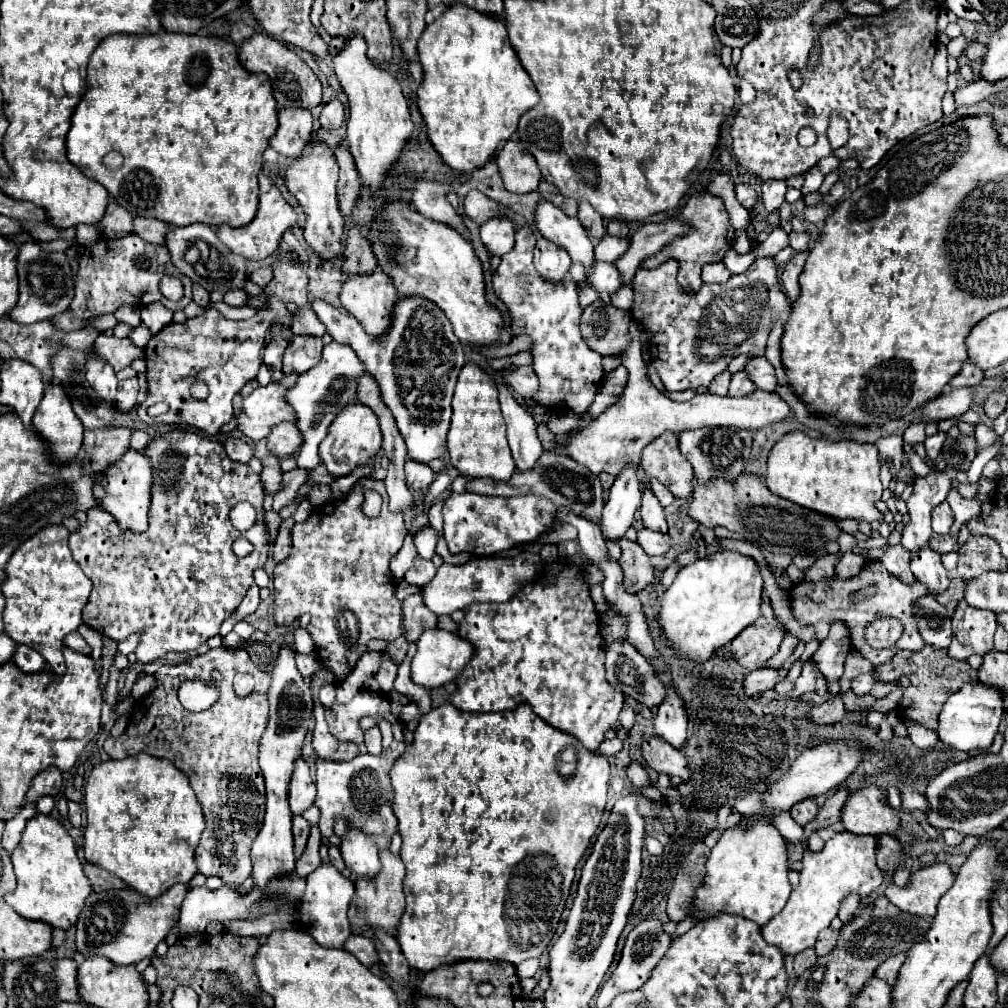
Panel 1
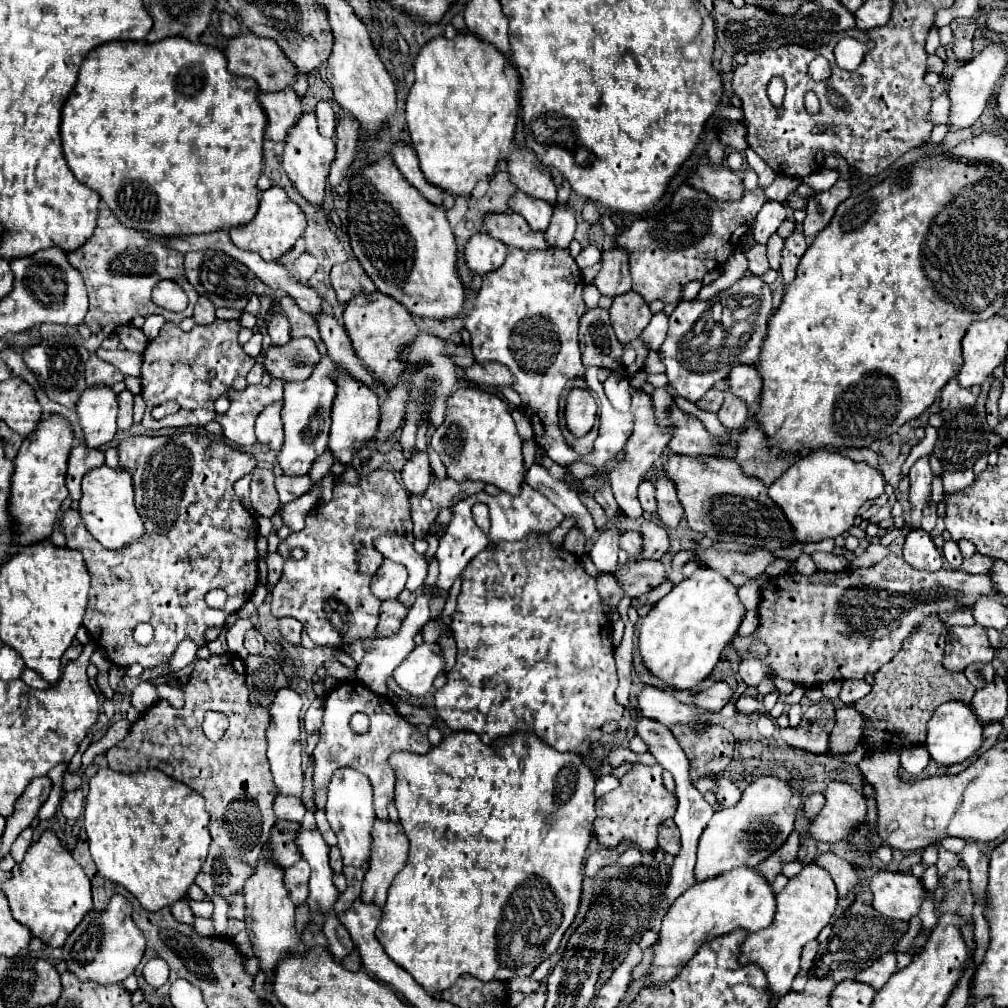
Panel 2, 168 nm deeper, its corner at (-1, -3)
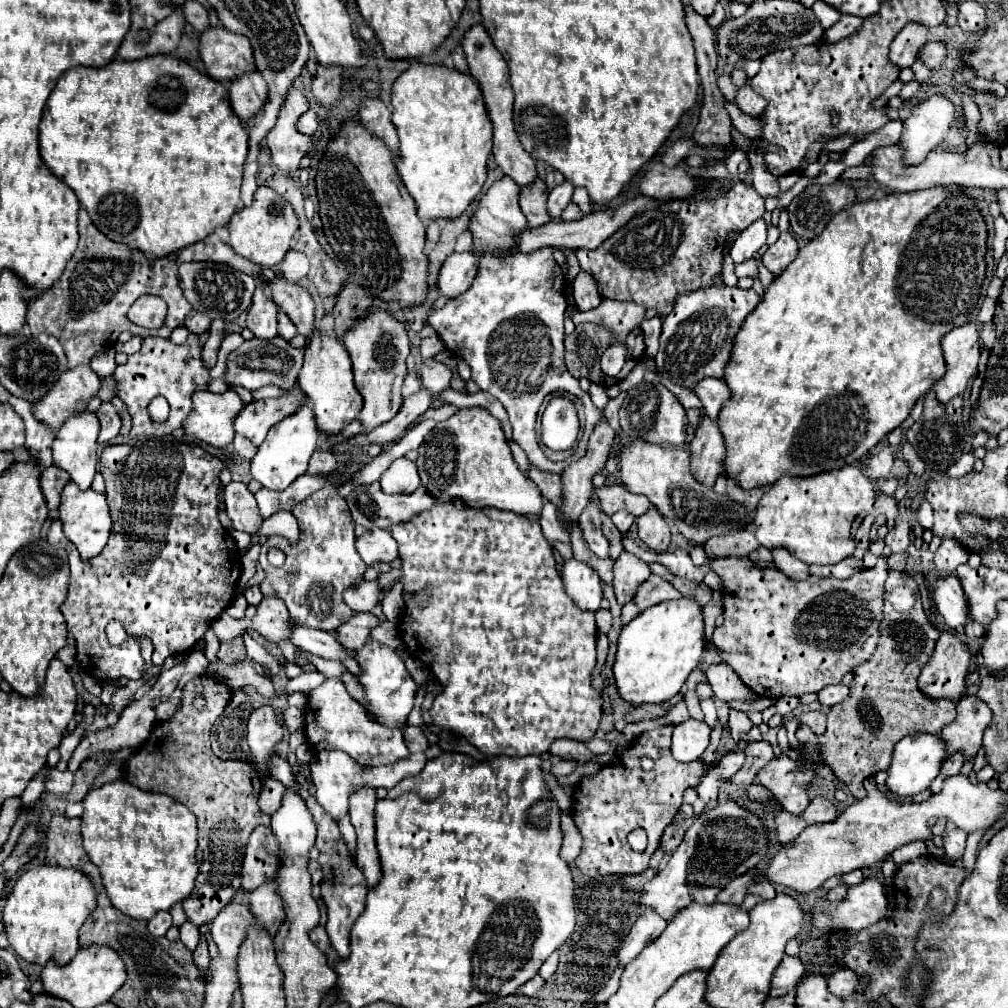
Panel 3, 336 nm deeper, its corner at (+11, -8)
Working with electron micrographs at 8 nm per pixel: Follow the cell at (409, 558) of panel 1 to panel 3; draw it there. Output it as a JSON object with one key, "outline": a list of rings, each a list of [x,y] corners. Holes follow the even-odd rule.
{"outline":[[[361,581],[343,593],[343,599],[353,611],[373,611],[381,605],[385,589],[379,587],[379,581]]]}

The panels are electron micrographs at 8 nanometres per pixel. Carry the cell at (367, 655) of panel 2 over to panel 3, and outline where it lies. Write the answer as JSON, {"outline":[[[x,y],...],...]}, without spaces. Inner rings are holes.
{"outline":[[[291,619],[291,625],[293,625],[291,641],[295,647],[301,647],[313,655],[319,655],[323,659],[337,661],[337,663],[343,663],[345,659],[349,659],[349,651],[335,639],[333,633],[299,625],[293,619]]]}

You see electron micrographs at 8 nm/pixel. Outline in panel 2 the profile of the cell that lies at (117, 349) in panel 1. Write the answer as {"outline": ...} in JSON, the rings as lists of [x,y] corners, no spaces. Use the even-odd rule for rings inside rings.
{"outline":[[[95,354],[89,358],[87,370],[85,370],[87,386],[113,386],[121,380],[123,380],[123,374],[113,364],[99,360]]]}

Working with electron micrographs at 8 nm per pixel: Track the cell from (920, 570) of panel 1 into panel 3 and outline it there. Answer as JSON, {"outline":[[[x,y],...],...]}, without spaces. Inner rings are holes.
{"outline":[[[901,513],[899,519],[895,521],[895,525],[889,529],[885,543],[891,549],[891,553],[907,553],[909,545],[911,545],[911,519],[907,513]]]}

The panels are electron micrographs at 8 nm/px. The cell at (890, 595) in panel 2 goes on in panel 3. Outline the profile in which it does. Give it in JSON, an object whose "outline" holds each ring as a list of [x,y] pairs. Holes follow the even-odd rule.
{"outline":[[[723,557],[717,559],[711,569],[723,579],[723,611],[725,621],[715,629],[712,643],[721,651],[722,661],[727,663],[741,681],[761,697],[819,693],[823,687],[841,683],[843,675],[869,661],[879,643],[879,625],[883,615],[883,593],[889,575],[887,557],[879,557],[871,569],[861,569],[849,579],[815,577],[805,581],[793,581],[785,577],[775,565],[759,567],[747,557]]]}

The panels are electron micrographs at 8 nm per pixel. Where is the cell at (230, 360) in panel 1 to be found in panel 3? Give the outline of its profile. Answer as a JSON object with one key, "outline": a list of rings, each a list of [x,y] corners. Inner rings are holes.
{"outline":[[[191,333],[181,345],[175,345],[163,337],[145,337],[141,351],[131,355],[125,365],[119,365],[115,369],[113,375],[117,379],[117,397],[129,407],[133,419],[131,437],[165,437],[183,427],[183,421],[191,415],[193,409],[193,393],[209,389],[207,385],[211,375],[209,369],[203,365],[201,351],[203,347],[199,345],[199,335],[195,333]],[[157,395],[163,395],[171,405],[171,417],[165,423],[153,423],[147,413],[147,403]]]}

